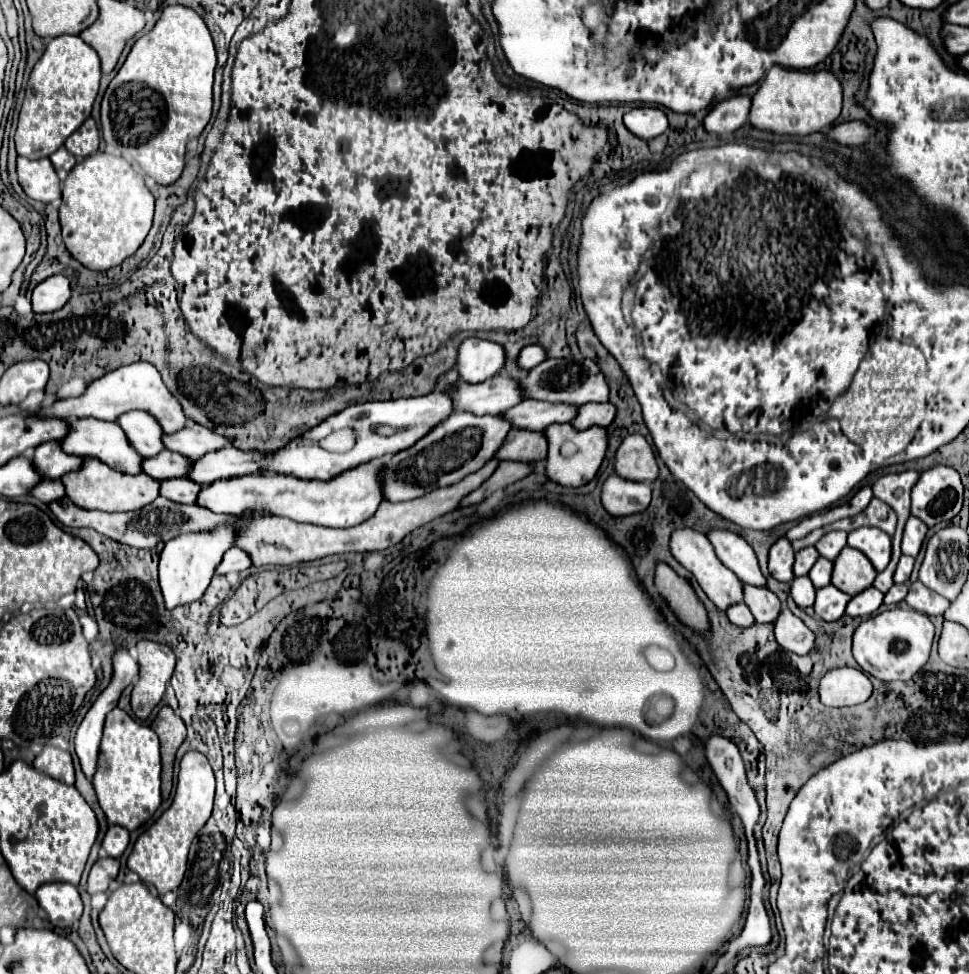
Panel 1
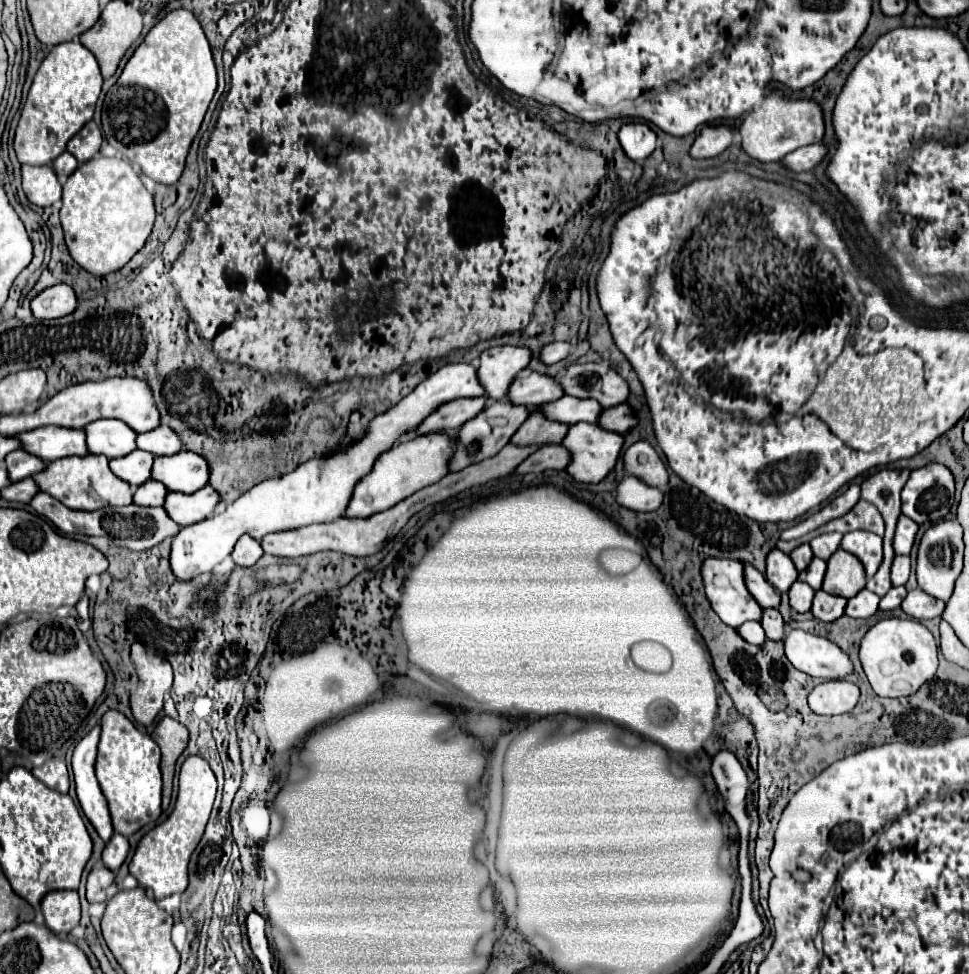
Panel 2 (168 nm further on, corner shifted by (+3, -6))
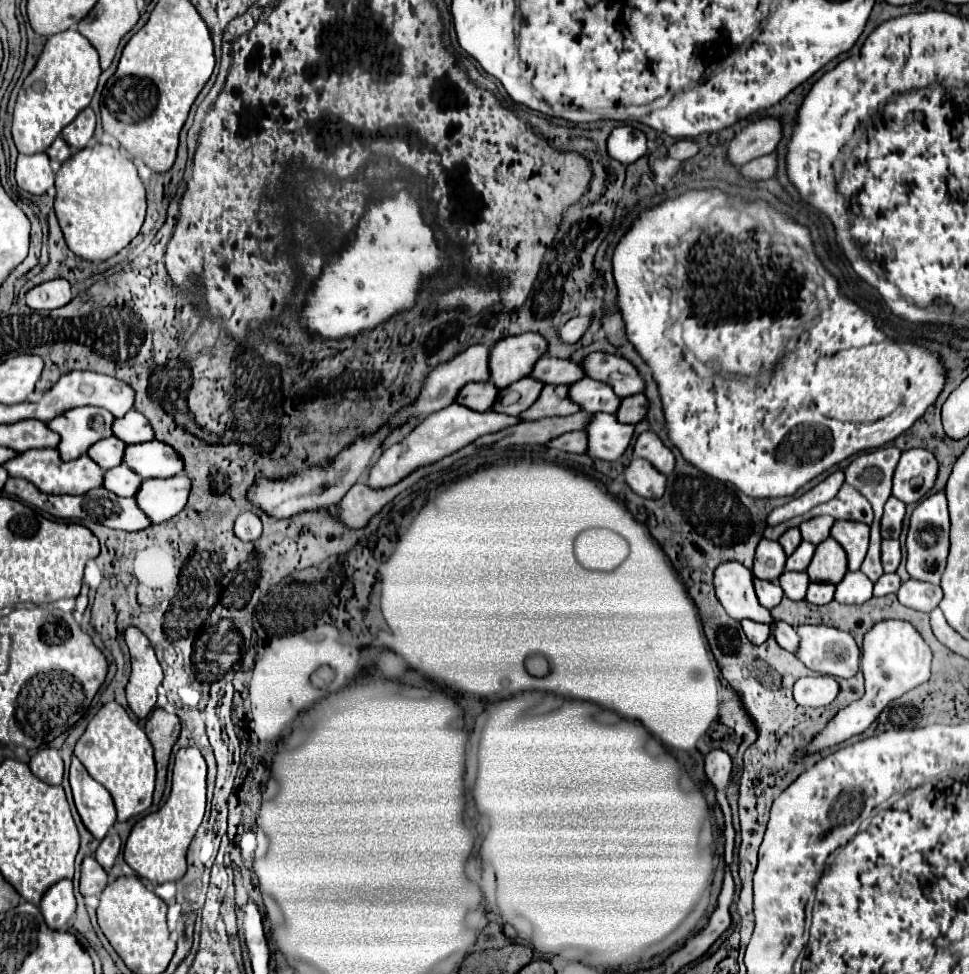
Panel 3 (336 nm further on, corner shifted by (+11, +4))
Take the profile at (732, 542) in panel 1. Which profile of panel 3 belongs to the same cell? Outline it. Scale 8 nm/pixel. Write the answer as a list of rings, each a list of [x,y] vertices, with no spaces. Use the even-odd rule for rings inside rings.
[[[754,579],[754,587],[756,587],[756,595],[758,595],[758,601],[766,607],[766,609],[774,609],[780,601],[782,601],[782,587],[774,581],[760,581],[760,579]]]

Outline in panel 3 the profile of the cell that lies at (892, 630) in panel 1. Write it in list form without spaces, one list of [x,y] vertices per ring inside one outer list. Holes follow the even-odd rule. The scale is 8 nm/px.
[[[894,619],[894,621],[880,621],[878,625],[874,625],[866,633],[864,645],[862,645],[862,673],[866,679],[866,693],[858,701],[840,709],[828,721],[828,725],[814,735],[814,739],[806,747],[796,749],[794,761],[802,763],[806,755],[820,753],[828,747],[834,747],[856,735],[862,735],[878,719],[878,715],[884,711],[884,707],[890,701],[896,701],[898,697],[922,685],[930,677],[930,659],[932,659],[930,647],[910,623]]]

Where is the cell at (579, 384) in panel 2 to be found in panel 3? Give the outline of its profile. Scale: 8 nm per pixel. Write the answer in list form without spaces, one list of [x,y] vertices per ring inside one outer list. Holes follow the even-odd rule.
[[[592,353],[584,361],[584,369],[588,369],[588,377],[610,383],[616,395],[630,397],[636,393],[644,393],[646,385],[638,369],[620,355],[610,353]]]

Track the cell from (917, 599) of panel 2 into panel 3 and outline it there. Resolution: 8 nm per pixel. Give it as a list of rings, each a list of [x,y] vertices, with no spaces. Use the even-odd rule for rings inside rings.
[[[918,579],[904,581],[896,595],[904,607],[910,607],[922,613],[930,613],[932,609],[936,609],[944,597],[940,585],[932,585],[932,583],[918,581]]]

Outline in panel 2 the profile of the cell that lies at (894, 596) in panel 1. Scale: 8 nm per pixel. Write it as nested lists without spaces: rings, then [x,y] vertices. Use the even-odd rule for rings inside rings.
[[[892,587],[882,599],[880,599],[880,609],[888,611],[888,609],[896,609],[900,607],[900,603],[906,597],[906,587]]]

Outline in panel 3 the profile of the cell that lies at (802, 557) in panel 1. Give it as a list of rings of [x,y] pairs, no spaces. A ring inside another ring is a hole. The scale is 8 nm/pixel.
[[[792,527],[792,529],[788,529],[788,531],[784,531],[784,535],[780,535],[780,545],[782,545],[782,549],[786,551],[786,555],[792,555],[792,551],[800,545],[800,541],[802,541],[802,537],[800,537],[800,529],[798,527]]]

